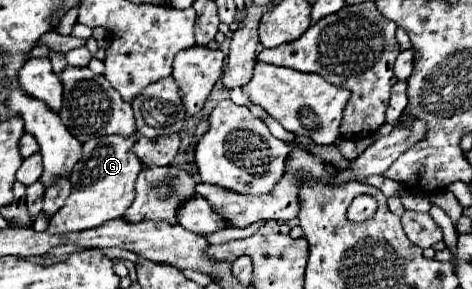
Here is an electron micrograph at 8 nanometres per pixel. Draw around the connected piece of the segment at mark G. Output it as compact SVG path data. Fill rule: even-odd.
M138 133L130 137L106 135L94 137L82 145L82 159L74 165L70 173L72 193L68 195L64 207L50 217L48 231L52 235L92 229L124 215L124 211L134 201L134 181L142 169L140 159L132 153L132 145L136 143L136 139Z

